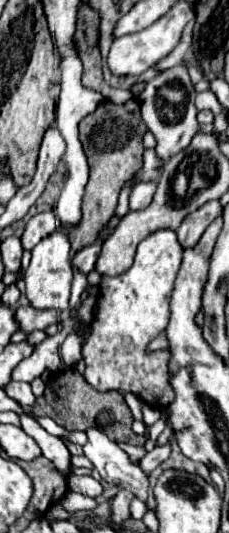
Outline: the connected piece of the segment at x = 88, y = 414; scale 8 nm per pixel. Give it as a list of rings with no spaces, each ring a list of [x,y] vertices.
[[[69,368],[65,372],[59,372],[57,376],[53,376],[53,388],[45,388],[45,394],[41,398],[37,398],[33,412],[37,416],[53,418],[59,426],[63,426],[67,430],[87,430],[87,428],[97,426],[101,432],[105,432],[115,442],[141,444],[141,436],[137,436],[131,430],[133,416],[131,416],[129,406],[123,400],[123,394],[115,392],[115,390],[113,392],[93,390],[93,386],[89,386],[75,368]]]

